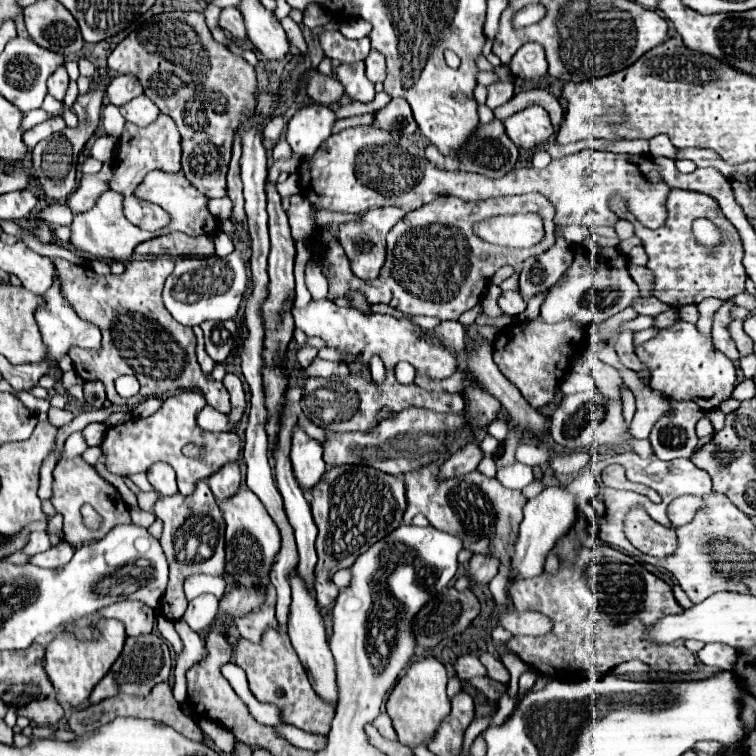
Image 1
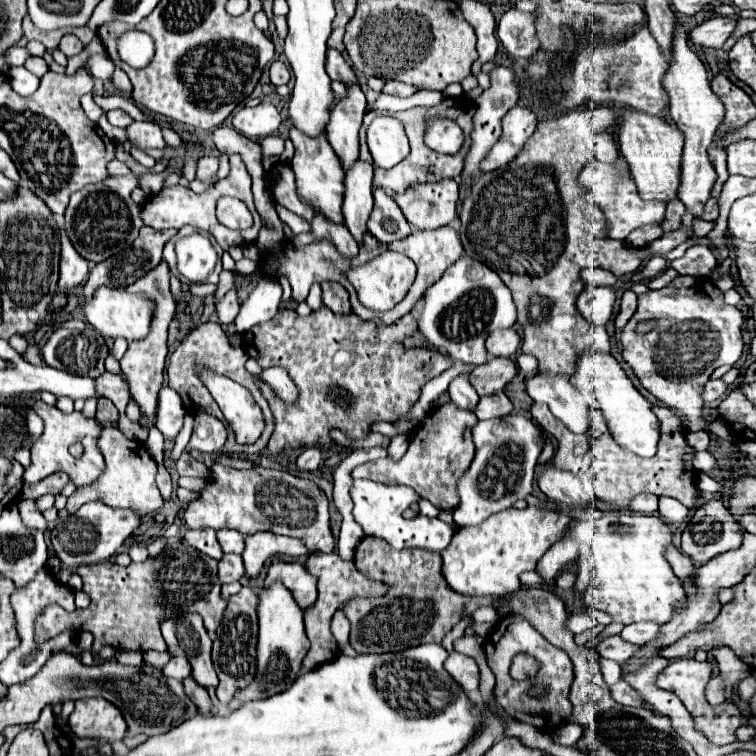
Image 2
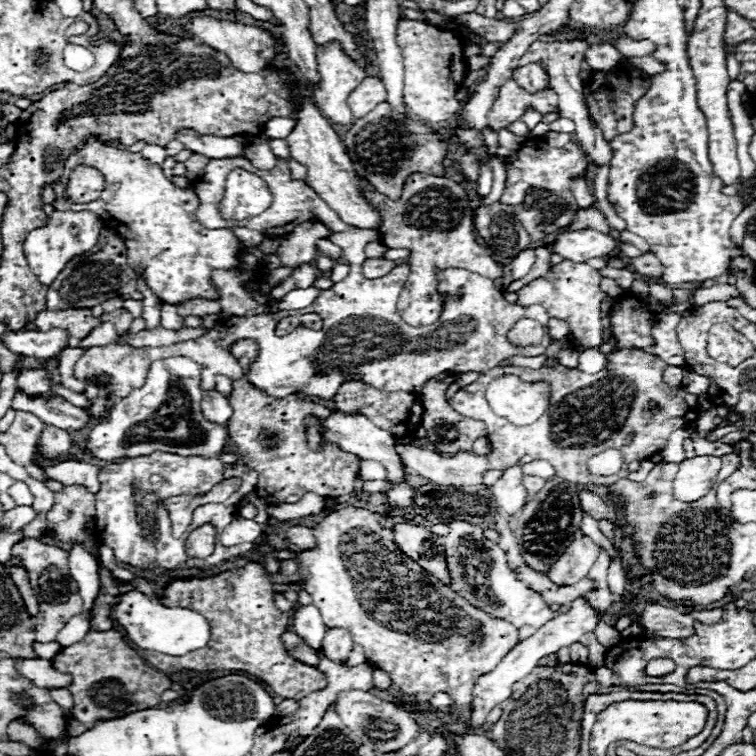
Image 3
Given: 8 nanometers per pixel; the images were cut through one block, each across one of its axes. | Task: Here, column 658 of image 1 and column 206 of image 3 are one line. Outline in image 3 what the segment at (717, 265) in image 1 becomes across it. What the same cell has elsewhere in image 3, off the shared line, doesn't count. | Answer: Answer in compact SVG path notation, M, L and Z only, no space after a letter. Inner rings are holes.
M92 138L80 152L76 152L68 158L66 174L58 184L54 184L54 192L56 192L56 202L52 206L56 210L74 210L74 212L90 210L90 212L96 212L108 228L122 234L124 244L128 246L128 262L132 262L132 268L136 270L138 276L144 276L148 288L162 302L176 304L176 302L182 302L182 300L188 300L188 298L218 300L220 294L212 286L212 272L214 270L230 270L230 268L236 268L240 264L244 248L240 246L240 240L236 238L236 234L232 230L204 230L204 226L200 226L200 222L196 218L196 210L200 206L198 194L192 188L184 190L184 188L174 186L162 174L162 168L158 164L150 164L140 154L130 154L130 152L124 152L116 146L106 146L104 142ZM78 164L88 164L92 168L98 168L104 176L104 190L102 190L100 198L94 200L94 202L76 204L76 202L72 202L70 198L64 196L64 190L66 190L68 180L70 180L70 172Z

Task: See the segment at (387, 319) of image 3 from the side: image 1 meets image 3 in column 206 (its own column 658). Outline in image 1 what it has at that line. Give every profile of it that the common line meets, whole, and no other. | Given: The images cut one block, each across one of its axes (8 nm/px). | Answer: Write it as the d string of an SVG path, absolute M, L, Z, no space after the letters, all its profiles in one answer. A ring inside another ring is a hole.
M680 320L670 328L658 330L654 338L636 348L636 356L650 368L650 386L654 390L660 390L674 400L694 400L704 410L720 406L720 402L730 398L736 386L736 368L732 360L718 352L712 346L710 336L700 334L696 324L690 322Z

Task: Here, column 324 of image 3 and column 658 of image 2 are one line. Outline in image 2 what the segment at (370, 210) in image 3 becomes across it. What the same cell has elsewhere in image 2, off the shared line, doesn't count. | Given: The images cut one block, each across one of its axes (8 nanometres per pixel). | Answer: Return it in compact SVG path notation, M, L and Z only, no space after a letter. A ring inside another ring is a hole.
M626 108L620 118L620 154L626 158L638 192L644 200L656 200L668 204L678 198L680 188L680 164L682 164L684 136L676 126L670 126L662 118Z

